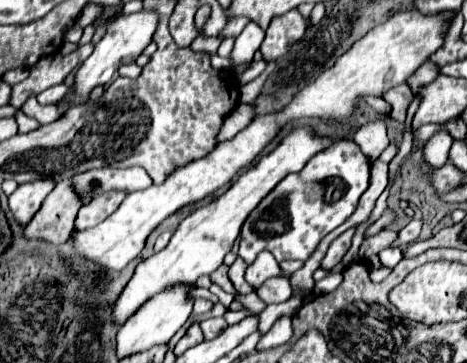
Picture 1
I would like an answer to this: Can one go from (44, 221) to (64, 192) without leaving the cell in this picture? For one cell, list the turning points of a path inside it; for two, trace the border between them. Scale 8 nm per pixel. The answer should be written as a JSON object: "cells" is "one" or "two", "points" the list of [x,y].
{"cells":"one","points":[[56,207]]}

